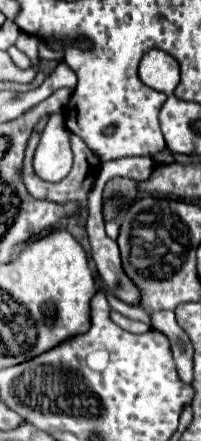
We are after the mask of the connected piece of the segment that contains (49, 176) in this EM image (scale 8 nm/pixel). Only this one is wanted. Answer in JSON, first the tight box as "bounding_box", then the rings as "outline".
{"bounding_box":[33,114,73,180],"outline":[[[51,114],[49,122],[41,134],[41,142],[35,150],[33,168],[35,174],[43,180],[63,180],[73,164],[73,152],[71,152],[71,132],[63,124],[61,114]]]}

